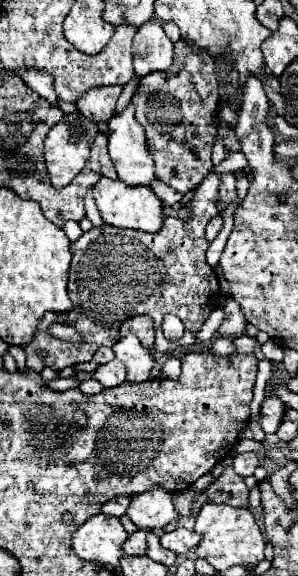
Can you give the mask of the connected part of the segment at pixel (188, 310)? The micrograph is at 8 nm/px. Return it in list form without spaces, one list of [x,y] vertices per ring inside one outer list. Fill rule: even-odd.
[[[207,174],[195,190],[193,200],[187,202],[193,210],[193,218],[189,222],[167,216],[163,228],[155,234],[143,234],[139,230],[115,230],[115,226],[103,224],[101,228],[93,228],[85,232],[77,242],[73,242],[69,296],[75,308],[65,314],[47,312],[43,316],[37,336],[33,338],[33,342],[23,346],[27,354],[27,368],[35,372],[41,372],[43,366],[63,370],[67,366],[89,362],[97,348],[113,346],[119,340],[119,330],[115,326],[137,314],[149,314],[155,320],[157,328],[165,314],[175,314],[185,324],[185,334],[177,342],[167,340],[163,336],[163,330],[157,330],[155,350],[171,352],[195,344],[195,332],[203,326],[209,312],[217,308],[221,300],[217,274],[205,260],[209,246],[205,238],[205,226],[217,214],[217,208],[213,204],[213,200],[219,196],[217,190],[219,174]],[[53,322],[73,326],[81,334],[83,344],[71,344],[49,334],[49,326]],[[39,350],[47,352],[45,362],[37,356]]]

